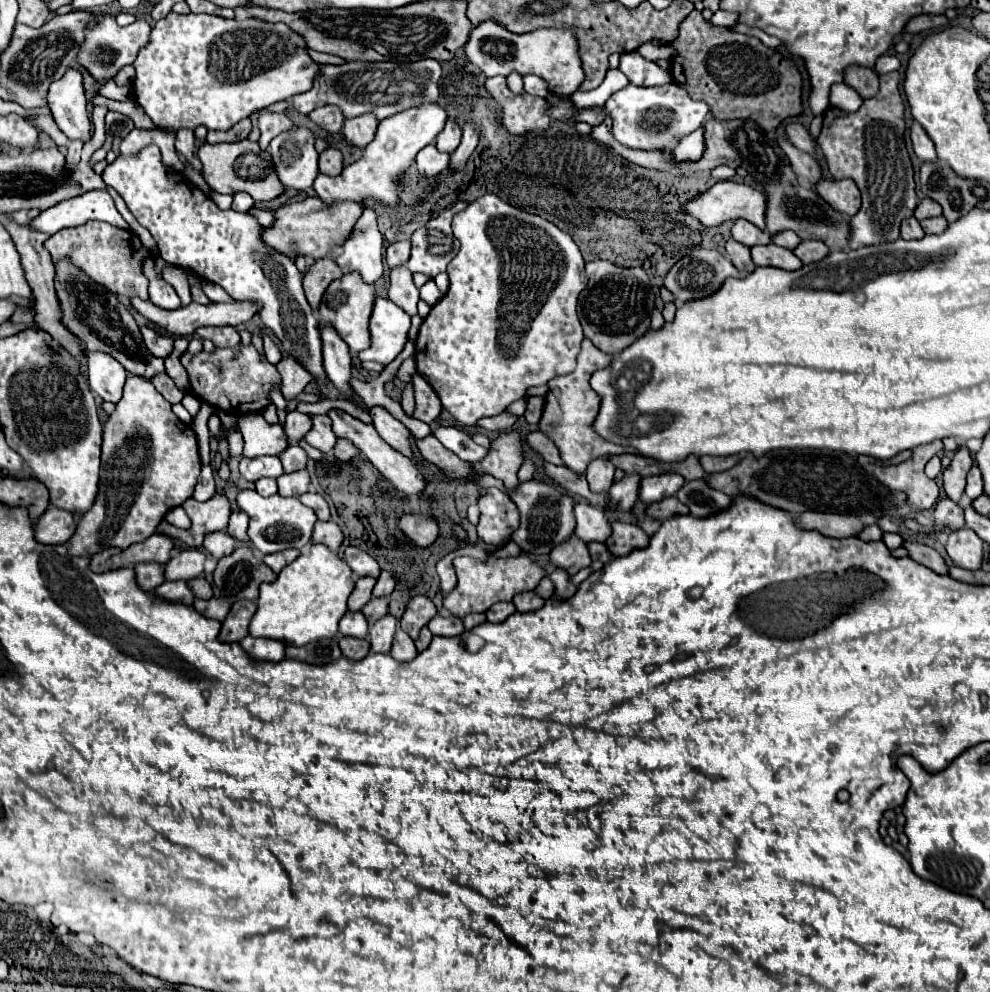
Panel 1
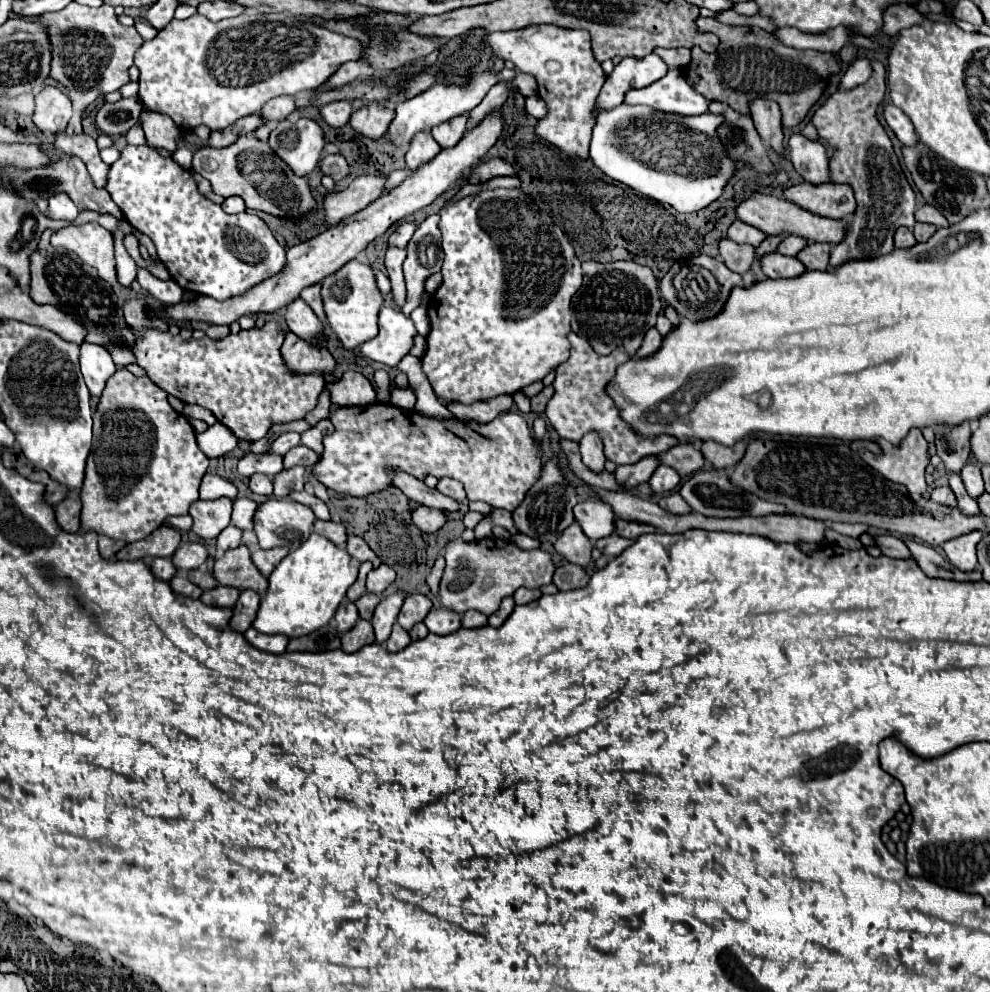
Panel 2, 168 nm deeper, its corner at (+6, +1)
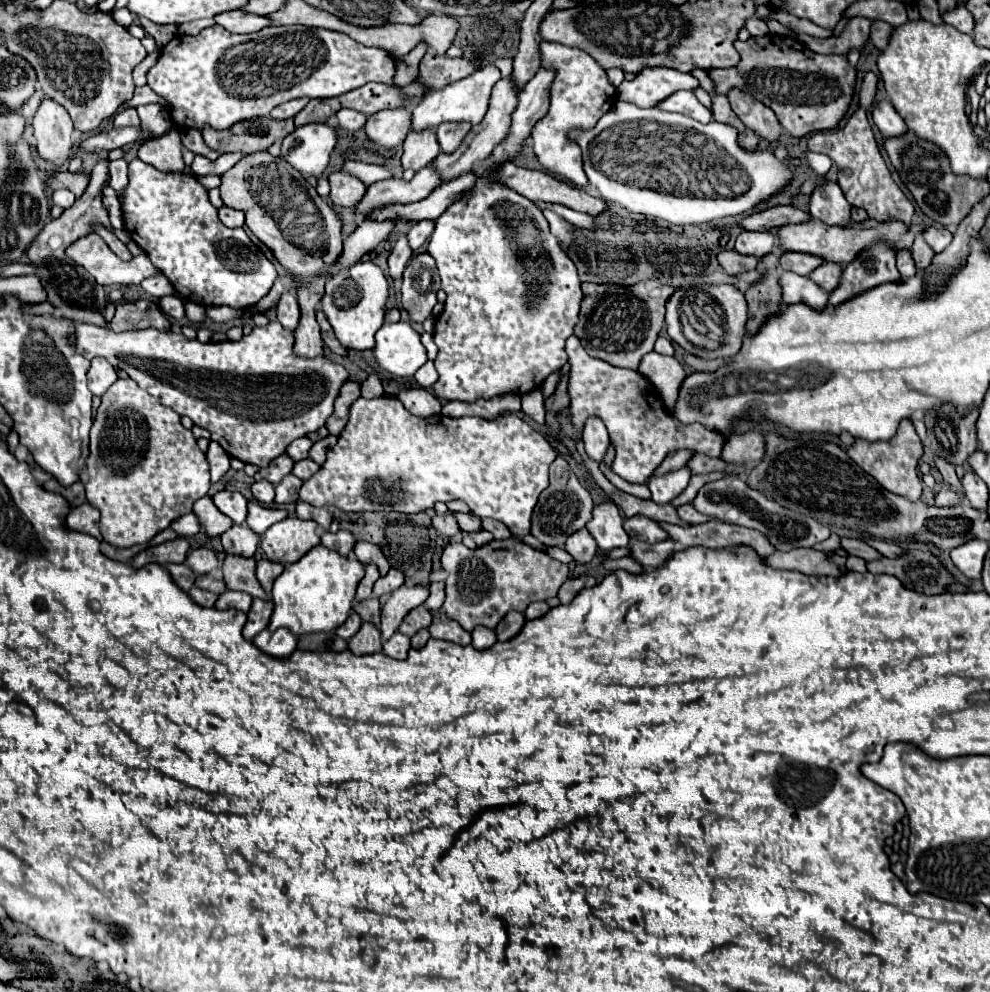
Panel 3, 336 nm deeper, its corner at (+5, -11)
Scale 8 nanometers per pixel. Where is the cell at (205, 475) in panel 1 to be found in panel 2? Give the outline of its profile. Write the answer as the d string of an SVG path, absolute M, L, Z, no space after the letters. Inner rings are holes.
M206 473L200 485L200 497L202 499L220 499L220 497L228 497L228 499L236 499L238 489L234 483L230 483L228 479L220 477L220 475L210 475Z

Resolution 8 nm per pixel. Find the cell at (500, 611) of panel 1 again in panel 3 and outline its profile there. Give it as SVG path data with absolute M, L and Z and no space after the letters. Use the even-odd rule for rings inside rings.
M519 611L507 613L507 615L499 621L499 625L497 625L497 629L495 629L497 641L509 641L513 635L519 633L519 629L523 627L523 623L525 623L523 613L519 613Z

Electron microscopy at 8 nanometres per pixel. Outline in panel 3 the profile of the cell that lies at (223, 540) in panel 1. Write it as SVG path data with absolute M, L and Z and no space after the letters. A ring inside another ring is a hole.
M233 525L227 533L221 537L223 549L227 555L241 555L241 557L253 557L259 545L259 535L251 533L247 527Z

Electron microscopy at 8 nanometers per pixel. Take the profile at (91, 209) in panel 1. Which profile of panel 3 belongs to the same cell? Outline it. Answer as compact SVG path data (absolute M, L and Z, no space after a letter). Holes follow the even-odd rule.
M59 189L59 191L53 193L53 205L57 205L57 207L69 209L73 205L73 201L75 201L75 195L67 189Z

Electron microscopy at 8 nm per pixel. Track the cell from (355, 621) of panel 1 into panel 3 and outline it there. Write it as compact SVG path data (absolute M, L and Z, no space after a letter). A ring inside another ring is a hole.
M351 611L349 617L347 617L347 621L335 633L339 637L343 637L343 639L351 639L359 631L359 627L361 627L361 619L359 619L359 615L355 611Z

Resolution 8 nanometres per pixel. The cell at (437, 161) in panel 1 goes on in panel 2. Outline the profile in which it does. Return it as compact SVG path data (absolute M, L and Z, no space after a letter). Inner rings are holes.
M426 131L426 133L416 133L410 141L410 149L406 153L406 165L416 171L416 167L424 161L430 161L438 155L440 151L440 145L434 141L432 133Z

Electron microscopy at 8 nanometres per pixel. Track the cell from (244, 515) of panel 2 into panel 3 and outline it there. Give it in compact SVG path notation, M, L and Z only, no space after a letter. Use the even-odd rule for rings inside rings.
M249 503L245 525L251 531L255 531L257 535L263 535L273 523L277 523L277 521L281 521L285 517L287 517L287 511L273 509L273 507L263 507L259 503Z

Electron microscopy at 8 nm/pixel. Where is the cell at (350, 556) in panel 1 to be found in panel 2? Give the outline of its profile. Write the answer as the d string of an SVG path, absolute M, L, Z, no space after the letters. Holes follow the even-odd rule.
M356 535L348 537L346 551L348 551L354 559L358 559L360 563L364 563L364 561L372 561L374 567L380 567L380 563L382 563L382 561L378 561L378 555L366 545L366 541L362 541L362 537L356 537Z

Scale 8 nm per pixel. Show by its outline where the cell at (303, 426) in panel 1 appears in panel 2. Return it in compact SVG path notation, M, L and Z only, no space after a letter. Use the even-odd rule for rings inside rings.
M322 391L322 393L320 393L320 399L318 399L318 405L306 415L306 421L308 421L310 425L316 425L318 421L328 419L328 417L330 417L330 405L332 405L330 393L328 393L328 391Z

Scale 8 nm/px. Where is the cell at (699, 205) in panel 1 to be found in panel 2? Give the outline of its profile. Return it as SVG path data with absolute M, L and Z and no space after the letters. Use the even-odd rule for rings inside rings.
M756 193L748 201L740 203L738 209L736 209L736 215L738 215L738 219L742 219L742 221L754 225L754 227L758 227L760 231L764 231L768 235L786 235L784 241L778 247L778 253L790 255L790 257L796 257L796 253L800 253L808 245L808 241L814 241L814 243L824 243L826 241L826 243L836 245L838 241L842 241L842 237L846 233L846 219L834 221L834 219L818 217L818 215L812 215L810 211L798 209L798 205L786 201L784 197L762 195L762 193Z

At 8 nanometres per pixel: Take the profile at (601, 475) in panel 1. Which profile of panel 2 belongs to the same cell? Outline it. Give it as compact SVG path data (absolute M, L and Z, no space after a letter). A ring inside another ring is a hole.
M586 433L586 437L582 437L580 455L582 455L582 461L586 463L586 467L590 467L596 473L604 471L606 457L604 457L604 445L602 445L602 439L598 437L598 433Z

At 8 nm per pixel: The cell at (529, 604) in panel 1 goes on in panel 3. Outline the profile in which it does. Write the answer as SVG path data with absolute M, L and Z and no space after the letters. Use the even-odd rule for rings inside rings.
M543 601L543 603L531 603L527 609L525 609L525 617L527 619L537 619L541 615L545 615L549 611L549 605Z

